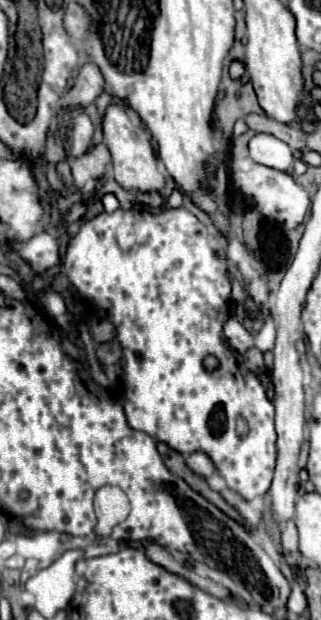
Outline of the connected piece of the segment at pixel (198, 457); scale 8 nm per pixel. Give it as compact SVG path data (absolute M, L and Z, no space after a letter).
M193 453L193 455L189 455L189 457L185 459L185 463L187 463L187 467L189 467L193 473L201 475L203 479L209 479L209 477L215 473L215 465L213 465L213 461L211 461L205 453Z

